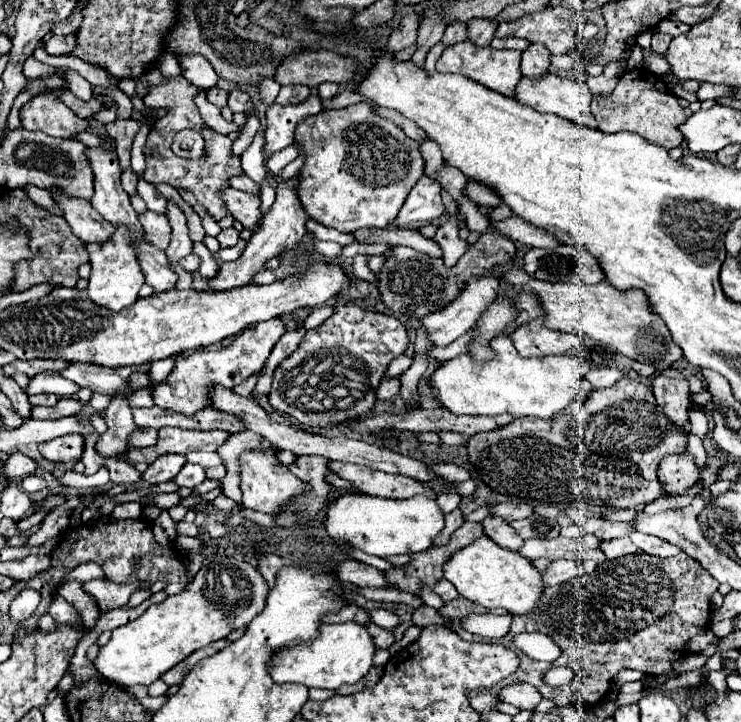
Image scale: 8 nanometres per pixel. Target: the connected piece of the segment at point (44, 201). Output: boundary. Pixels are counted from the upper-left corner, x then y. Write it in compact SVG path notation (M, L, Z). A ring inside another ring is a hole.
M26 186L24 192L30 194L30 200L32 200L34 204L38 204L38 206L50 210L52 214L62 214L62 210L56 206L56 202L54 202L54 198L48 194L48 190L38 190L38 188L34 188L34 186Z

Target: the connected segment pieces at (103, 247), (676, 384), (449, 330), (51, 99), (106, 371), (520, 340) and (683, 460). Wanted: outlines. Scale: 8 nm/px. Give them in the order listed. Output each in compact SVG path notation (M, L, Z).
M116 228L110 240L102 244L86 244L86 248L90 252L90 264L92 264L92 274L88 282L90 300L114 312L134 304L138 290L146 280L142 276L142 268L138 268L138 256L134 256L134 246L130 246L130 232L122 232L122 228Z
M674 368L664 370L660 376L652 378L652 392L662 412L666 412L666 418L676 428L682 428L682 432L686 432L688 436L690 434L690 422L688 422L690 390L684 374Z
M470 278L470 282L466 282L466 288L460 292L460 296L450 306L446 306L444 310L422 318L422 326L426 328L428 340L434 346L444 348L450 342L454 342L458 336L462 336L464 332L474 328L474 324L478 322L478 316L482 316L482 312L486 312L486 304L492 304L492 300L496 298L498 284L500 282L496 278Z
M38 94L24 104L20 108L20 126L58 138L72 138L82 130L90 130L90 122L78 118L54 94Z
M70 362L60 374L76 384L90 388L98 394L112 394L126 386L126 378L132 372L148 372L150 366L142 364L142 368L106 368L98 364L84 364L84 362Z
M536 318L510 334L516 350L524 358L534 356L550 356L550 354L566 354L568 350L580 350L582 340L576 334L564 334L548 330L542 318Z
M686 450L682 454L664 456L658 466L658 480L664 488L664 496L682 496L690 486L698 482L700 474L692 454Z

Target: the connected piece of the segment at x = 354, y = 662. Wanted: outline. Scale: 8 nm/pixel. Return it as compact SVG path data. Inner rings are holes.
M358 622L344 624L322 624L318 636L314 640L298 640L282 646L276 656L270 658L270 676L278 684L296 682L308 688L330 688L336 690L342 684L354 684L362 680L374 658L374 642L366 630L366 626Z

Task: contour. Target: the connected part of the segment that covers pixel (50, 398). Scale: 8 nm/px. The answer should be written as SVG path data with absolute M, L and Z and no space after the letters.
M32 394L30 404L32 406L54 406L58 402L58 396L54 394Z

